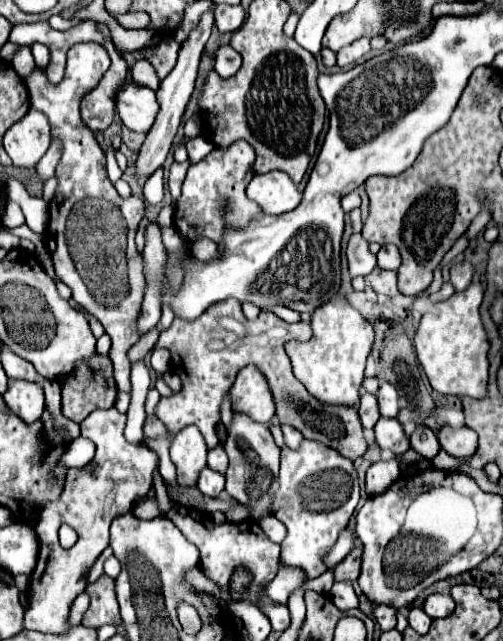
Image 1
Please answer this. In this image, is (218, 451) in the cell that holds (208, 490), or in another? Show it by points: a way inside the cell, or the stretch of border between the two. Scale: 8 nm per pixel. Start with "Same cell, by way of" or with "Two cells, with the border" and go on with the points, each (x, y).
Two cells, with the border (207, 466), (210, 467), (210, 469), (213, 469), (214, 471), (218, 471), (218, 473), (225, 474)

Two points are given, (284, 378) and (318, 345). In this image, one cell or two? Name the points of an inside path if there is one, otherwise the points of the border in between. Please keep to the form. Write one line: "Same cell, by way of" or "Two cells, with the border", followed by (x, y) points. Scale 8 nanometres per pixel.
Two cells, with the border (309, 323), (313, 331), (311, 339), (300, 342), (291, 341), (286, 345), (294, 375), (318, 401), (327, 404), (357, 407)

